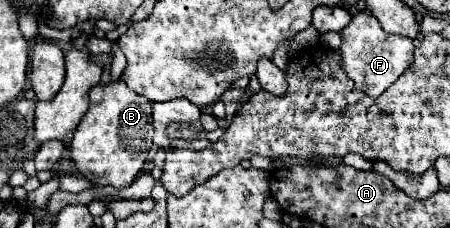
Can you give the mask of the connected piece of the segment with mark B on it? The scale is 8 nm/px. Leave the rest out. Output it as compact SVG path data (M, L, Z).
M122 81L96 85L90 91L90 105L84 113L72 143L70 159L78 173L96 187L128 187L144 169L146 153L152 147L152 103L134 93Z

